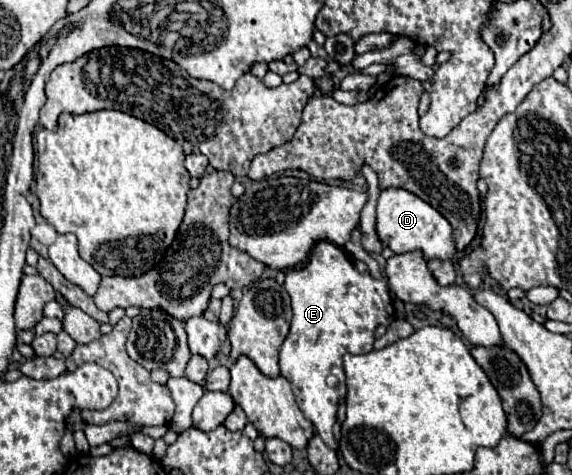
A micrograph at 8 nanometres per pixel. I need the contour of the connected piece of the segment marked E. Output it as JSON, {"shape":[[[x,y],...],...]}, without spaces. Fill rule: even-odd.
{"shape":[[[319,242],[305,268],[301,270],[289,270],[285,278],[285,290],[291,296],[291,306],[293,306],[293,320],[291,320],[291,330],[289,336],[285,338],[279,354],[279,366],[281,374],[291,382],[295,400],[305,414],[307,420],[313,422],[317,428],[319,436],[323,438],[325,446],[337,448],[337,442],[333,438],[333,424],[337,416],[339,402],[345,400],[347,396],[347,384],[345,384],[345,370],[343,370],[343,354],[367,354],[373,350],[375,342],[375,328],[377,326],[389,326],[395,320],[395,308],[393,308],[393,298],[389,294],[389,282],[387,278],[373,278],[369,272],[359,272],[353,262],[347,258],[347,254],[331,244],[331,242]],[[335,374],[339,378],[337,388],[329,388],[325,384],[325,376]]]}

